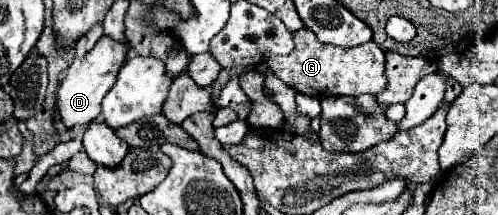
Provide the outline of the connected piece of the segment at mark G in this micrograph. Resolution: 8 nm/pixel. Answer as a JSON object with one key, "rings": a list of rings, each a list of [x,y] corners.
{"rings":[[[301,28],[293,32],[295,48],[287,56],[271,56],[267,66],[279,76],[287,86],[295,88],[301,94],[315,96],[319,100],[329,96],[363,96],[377,94],[385,88],[385,54],[383,50],[367,42],[355,48],[341,48],[323,44],[309,28]]]}

